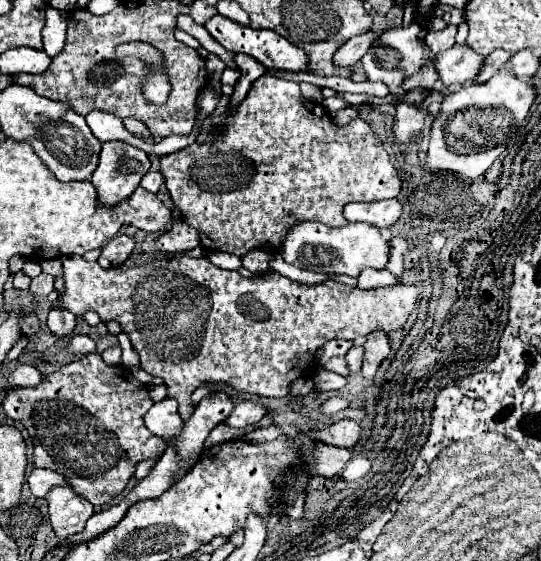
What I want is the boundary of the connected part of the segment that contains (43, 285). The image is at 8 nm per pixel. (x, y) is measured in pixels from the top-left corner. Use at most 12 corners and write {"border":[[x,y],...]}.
{"border":[[40,273],[28,291],[34,297],[46,297],[54,289],[54,277]]}

